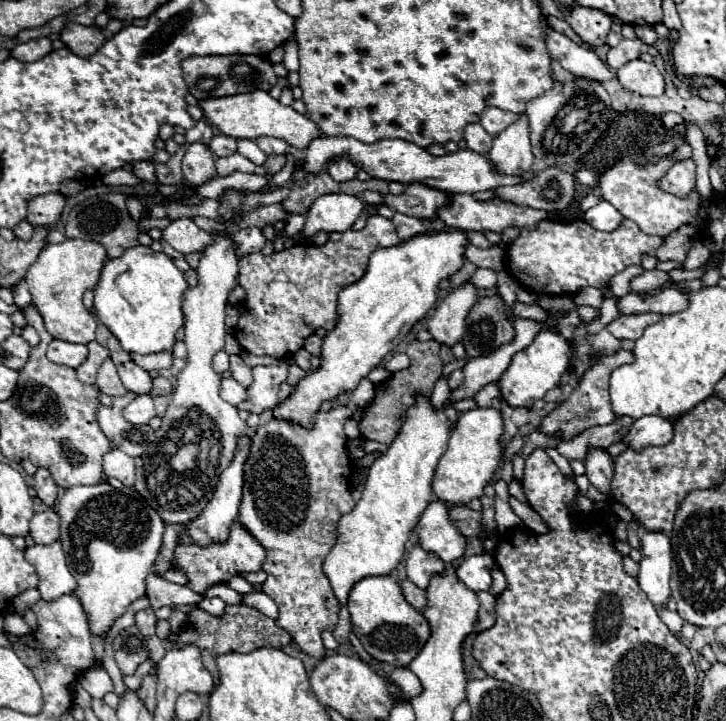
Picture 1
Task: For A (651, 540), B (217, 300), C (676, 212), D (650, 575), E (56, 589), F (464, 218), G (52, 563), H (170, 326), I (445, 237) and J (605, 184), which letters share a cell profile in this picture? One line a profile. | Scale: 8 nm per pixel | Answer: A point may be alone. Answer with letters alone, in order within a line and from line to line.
A D
B
C J
E G
F
H
I

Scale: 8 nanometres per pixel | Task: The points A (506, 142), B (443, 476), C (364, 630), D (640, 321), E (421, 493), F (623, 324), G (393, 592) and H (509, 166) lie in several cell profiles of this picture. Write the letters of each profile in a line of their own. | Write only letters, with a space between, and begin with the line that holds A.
A H
B
C G
D F
E

